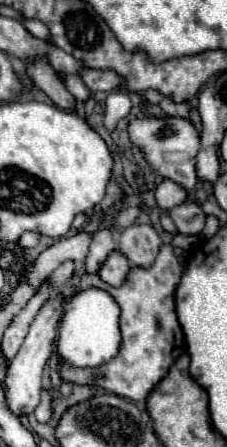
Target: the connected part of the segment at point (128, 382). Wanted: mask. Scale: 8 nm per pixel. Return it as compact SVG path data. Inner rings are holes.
M161 246L155 264L151 268L133 268L125 284L119 288L105 284L97 274L83 272L81 290L103 288L119 304L121 308L119 328L121 328L123 344L119 346L119 354L115 356L115 360L99 368L75 368L59 360L61 378L73 384L95 384L135 402L145 400L153 390L153 386L169 372L171 364L187 350L185 336L175 314L175 288L181 280L181 274L183 268L173 252L173 246Z

